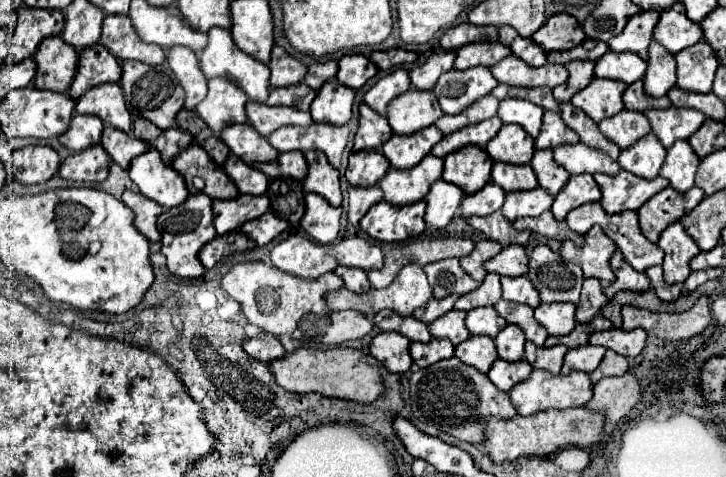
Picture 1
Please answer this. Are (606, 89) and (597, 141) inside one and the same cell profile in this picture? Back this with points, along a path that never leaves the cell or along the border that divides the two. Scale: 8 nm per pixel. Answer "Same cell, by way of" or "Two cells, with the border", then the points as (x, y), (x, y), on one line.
Two cells, with the border (571, 101), (573, 106), (582, 110), (598, 125)

